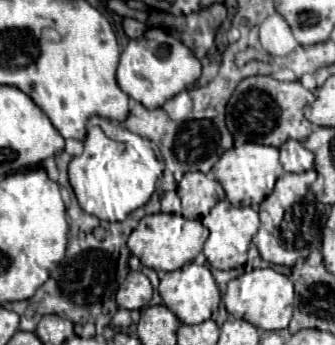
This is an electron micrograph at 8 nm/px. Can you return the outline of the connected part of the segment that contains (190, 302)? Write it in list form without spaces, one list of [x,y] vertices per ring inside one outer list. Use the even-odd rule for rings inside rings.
[[[195,262],[185,264],[179,270],[167,272],[159,284],[159,294],[163,298],[163,304],[169,306],[169,310],[173,310],[173,314],[183,324],[197,324],[197,322],[209,320],[213,310],[217,310],[219,300],[221,300],[221,292],[211,276],[211,270],[207,266],[199,266]]]

